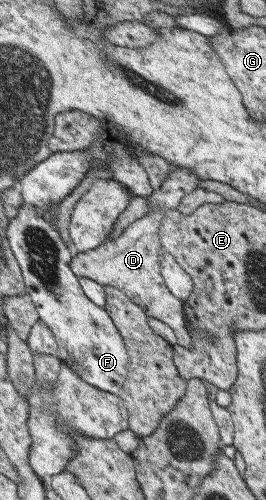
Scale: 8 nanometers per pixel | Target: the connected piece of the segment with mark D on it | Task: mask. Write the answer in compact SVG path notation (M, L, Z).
M173 167L173 170L164 178L164 183L153 191L152 196L146 199L150 209L141 218L125 229L125 232L114 240L107 240L100 247L92 251L79 252L71 261L73 272L79 277L88 277L100 283L101 286L110 285L127 293L135 302L146 310L148 317L163 321L172 333L175 333L177 344L190 349L192 342L185 329L185 315L183 303L169 292L160 273L159 250L162 250L161 240L158 239L161 219L165 211L178 209L179 201L184 194L197 189L199 179L190 170Z

